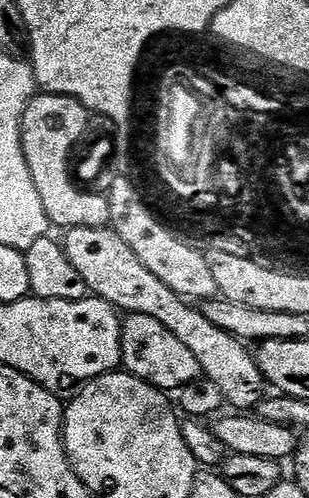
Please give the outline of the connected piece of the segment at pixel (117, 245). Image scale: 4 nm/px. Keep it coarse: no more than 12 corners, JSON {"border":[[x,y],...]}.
{"border":[[110,226],[62,240],[92,296],[161,321],[236,412],[265,380],[244,340],[153,277]]}

